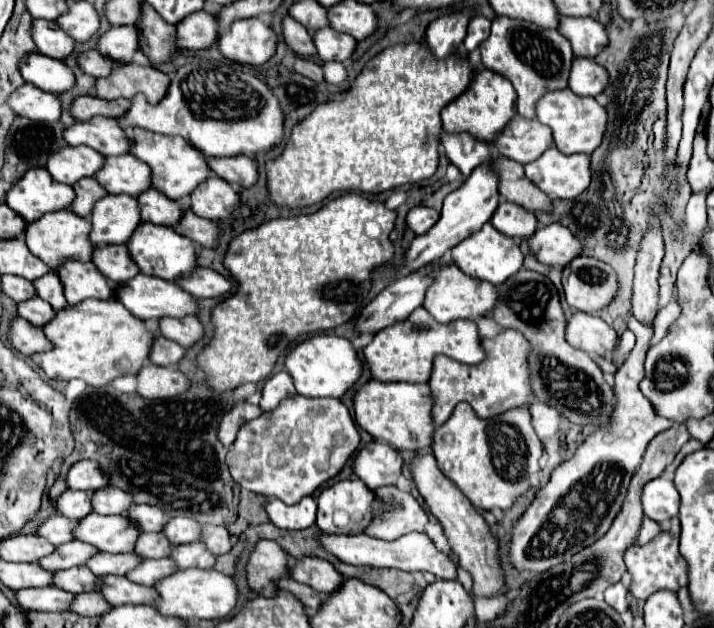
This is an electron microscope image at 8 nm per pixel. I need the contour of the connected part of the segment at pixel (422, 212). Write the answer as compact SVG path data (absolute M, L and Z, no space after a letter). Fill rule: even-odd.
M415 206L407 216L407 226L415 234L425 234L439 220L439 212L427 206Z

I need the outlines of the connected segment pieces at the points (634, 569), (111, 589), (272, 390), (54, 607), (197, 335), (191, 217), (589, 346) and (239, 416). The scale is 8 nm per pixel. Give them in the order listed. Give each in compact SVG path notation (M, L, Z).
M667 530L651 542L647 542L645 546L631 546L625 552L625 564L631 576L629 592L639 600L647 600L657 590L677 592L681 586L687 586L687 562L679 554L679 540L673 538Z
M103 576L103 586L101 586L99 592L113 606L121 606L121 604L155 604L155 600L159 598L157 590L135 584L127 576Z
M277 372L269 380L265 380L263 398L261 398L259 406L263 410L275 410L281 400L285 400L289 396L295 396L295 394L297 394L297 390L291 382L291 376L287 372Z
M57 586L17 590L17 602L27 612L67 612L71 606L71 598L75 598L71 592L59 590Z
M187 316L187 318L163 318L159 320L159 330L165 338L181 344L183 348L191 348L197 342L203 340L203 324L199 322L197 316Z
M187 210L181 218L181 222L175 226L175 230L181 236L191 238L199 246L215 246L219 242L219 228L215 222L197 216L193 210Z
M575 310L567 324L567 342L579 350L611 360L619 346L619 336L597 314Z
M239 402L239 404L235 404L235 406L223 416L223 420L221 420L221 424L219 424L219 440L221 440L221 444L229 448L229 446L235 442L235 436L237 436L239 428L241 428L245 422L249 422L249 420L259 418L261 414L263 414L263 410L261 410L259 406L255 406L255 404L249 404L249 402Z

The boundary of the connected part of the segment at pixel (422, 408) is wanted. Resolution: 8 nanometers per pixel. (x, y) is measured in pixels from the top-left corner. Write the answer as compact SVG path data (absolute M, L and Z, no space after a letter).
M367 382L355 394L355 418L357 424L367 430L375 440L387 442L397 450L427 450L433 442L433 396L429 384L407 384L407 382Z

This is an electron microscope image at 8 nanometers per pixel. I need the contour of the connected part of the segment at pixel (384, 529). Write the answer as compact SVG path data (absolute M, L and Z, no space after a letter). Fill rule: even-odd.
M385 486L375 490L375 496L383 502L401 502L403 508L399 512L383 512L379 518L375 518L369 528L365 530L369 536L383 538L383 540L395 540L409 532L423 532L427 520L425 510L419 506L419 502L407 494L397 490L395 486Z

